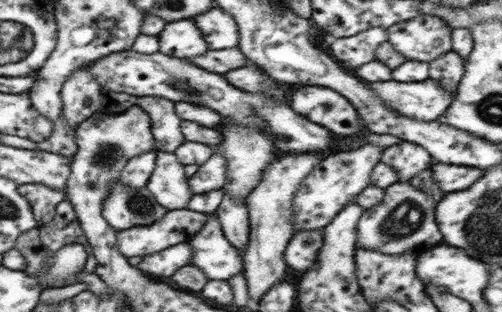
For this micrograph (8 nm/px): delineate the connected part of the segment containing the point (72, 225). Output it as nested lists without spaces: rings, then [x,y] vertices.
[[[65,200],[56,207],[54,219],[38,227],[42,240],[42,246],[46,248],[49,254],[54,254],[60,248],[68,244],[80,244],[87,252],[87,262],[84,266],[86,273],[95,273],[97,260],[93,254],[92,246],[88,243],[84,231],[82,231],[80,222],[75,216],[73,205]]]

